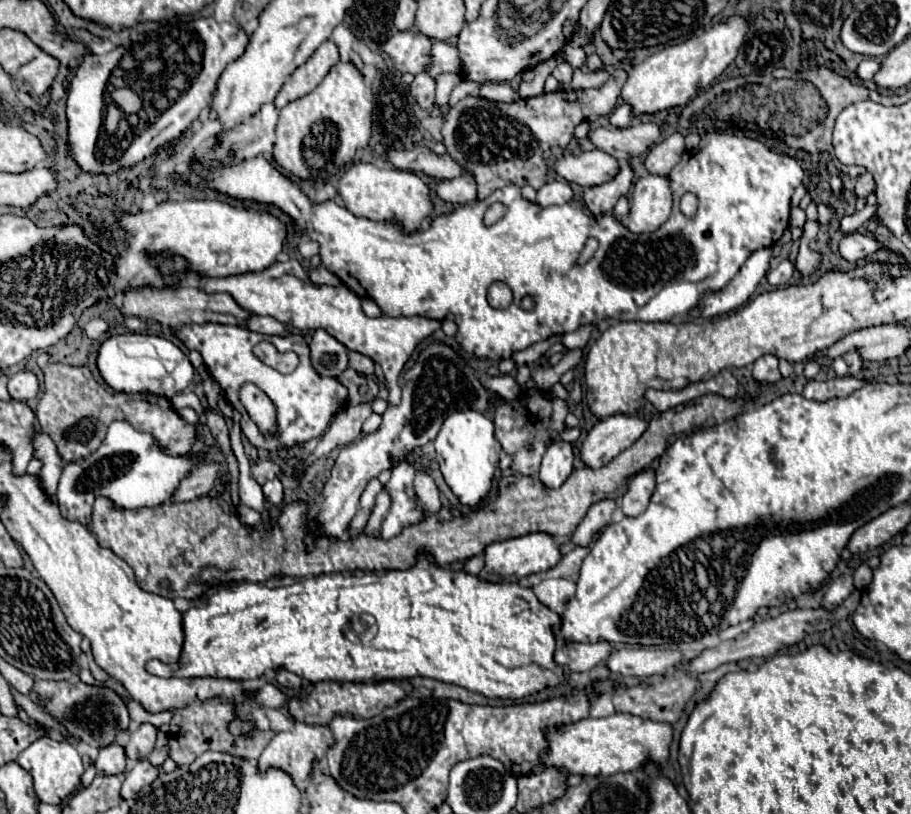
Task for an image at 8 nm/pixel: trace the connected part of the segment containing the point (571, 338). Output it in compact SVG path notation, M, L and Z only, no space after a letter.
M579 327L577 331L573 333L565 333L563 335L563 345L565 349L583 349L589 341L589 335L591 335L591 329L593 327Z

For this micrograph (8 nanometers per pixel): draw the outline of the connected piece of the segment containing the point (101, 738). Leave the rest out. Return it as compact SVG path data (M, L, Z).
M35 681L33 691L39 693L41 699L49 699L47 703L43 703L45 709L55 715L67 727L69 733L81 737L87 745L93 745L97 749L113 743L115 735L129 727L131 719L123 699L107 687L91 687L81 681Z

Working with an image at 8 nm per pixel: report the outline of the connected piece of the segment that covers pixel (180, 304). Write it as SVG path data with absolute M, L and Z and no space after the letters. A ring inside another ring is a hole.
M187 283L181 285L179 289L137 289L137 291L127 291L123 305L121 305L123 315L133 315L133 317L143 317L143 319L153 319L165 327L179 329L179 325L187 323L223 323L223 325L243 325L251 313L245 311L235 303L235 299L229 293L205 293L199 287L189 287Z

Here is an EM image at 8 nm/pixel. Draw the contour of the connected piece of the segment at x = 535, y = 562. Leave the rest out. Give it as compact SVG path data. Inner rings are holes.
M527 533L521 537L507 539L507 541L491 543L485 549L485 567L479 573L479 577L485 581L519 581L521 577L549 571L559 561L561 561L559 545L549 533Z

